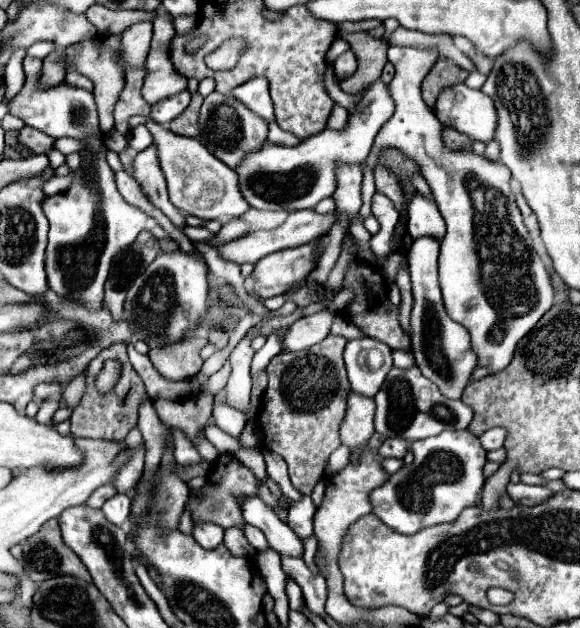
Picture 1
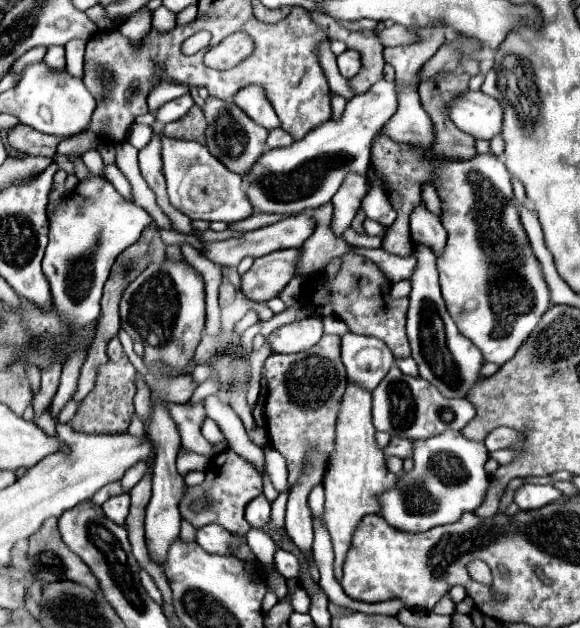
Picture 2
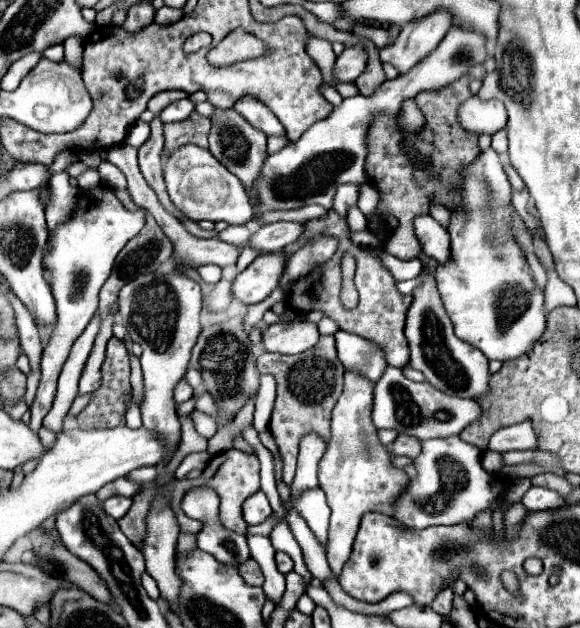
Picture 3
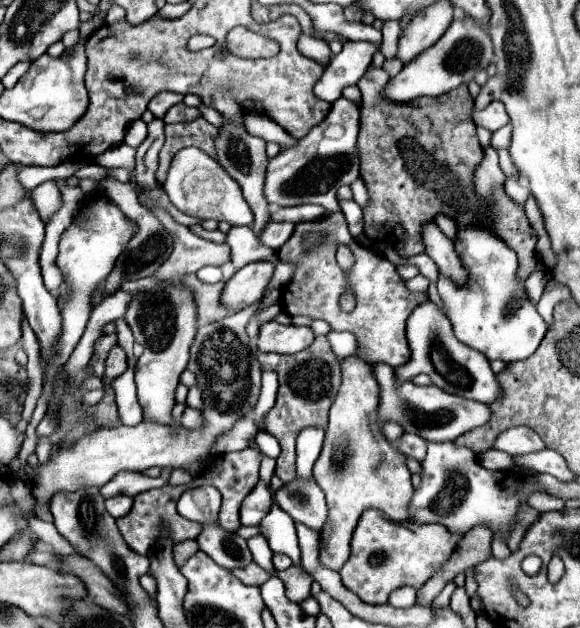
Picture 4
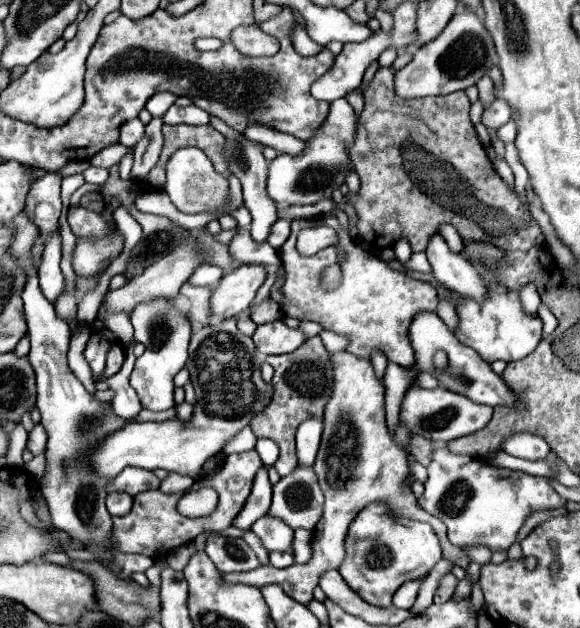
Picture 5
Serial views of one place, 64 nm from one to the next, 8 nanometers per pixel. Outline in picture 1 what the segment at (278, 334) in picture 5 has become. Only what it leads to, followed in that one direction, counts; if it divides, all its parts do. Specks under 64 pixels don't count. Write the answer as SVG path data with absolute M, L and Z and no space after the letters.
M326 308L312 316L300 318L282 336L284 350L298 352L298 350L306 350L306 348L318 344L320 340L324 340L328 336L330 324L332 324L332 314Z

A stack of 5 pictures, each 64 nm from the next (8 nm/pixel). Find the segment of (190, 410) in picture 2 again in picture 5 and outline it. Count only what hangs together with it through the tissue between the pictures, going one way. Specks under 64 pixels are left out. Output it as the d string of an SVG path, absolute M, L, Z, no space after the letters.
M124 468L120 476L112 480L108 486L108 492L128 492L130 496L136 496L146 490L156 490L160 486L160 480L154 472L144 468Z

